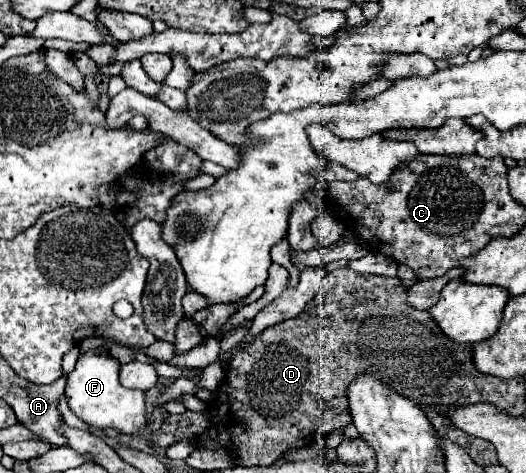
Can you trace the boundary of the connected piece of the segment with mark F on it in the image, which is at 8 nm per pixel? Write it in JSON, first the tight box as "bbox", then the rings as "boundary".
{"bbox":[65,351,147,435],"boundary":[[[87,351],[79,355],[75,369],[69,373],[65,397],[69,409],[91,427],[117,429],[125,435],[139,435],[147,425],[145,393],[139,389],[125,389],[119,383],[119,361],[107,353]]]}

